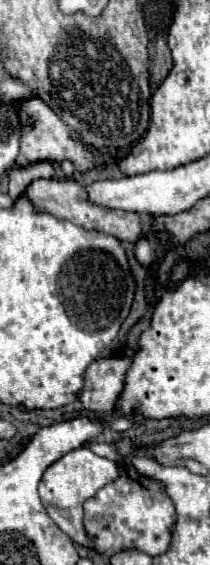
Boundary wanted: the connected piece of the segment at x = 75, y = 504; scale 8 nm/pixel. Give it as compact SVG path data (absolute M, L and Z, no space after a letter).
M83 447L83 449L67 453L65 457L61 457L55 465L51 465L45 471L45 475L39 483L39 497L41 497L43 507L47 509L47 515L55 521L55 525L65 535L69 535L71 541L75 541L77 545L81 545L85 549L93 549L95 541L93 541L93 537L89 537L89 533L85 531L85 525L83 525L83 515L85 515L83 503L87 499L91 499L101 487L113 483L117 477L119 477L117 463L113 463L105 457L99 457L91 449Z

